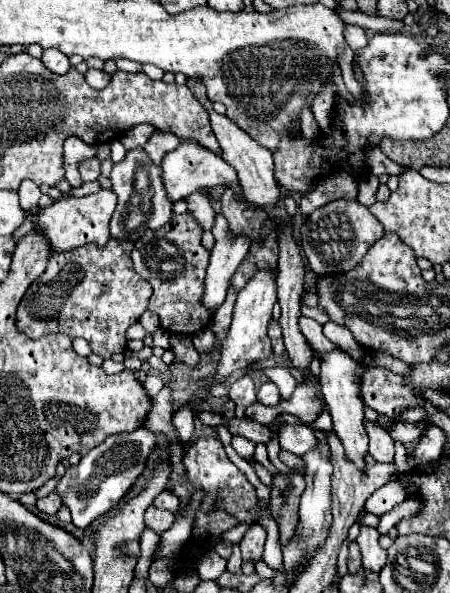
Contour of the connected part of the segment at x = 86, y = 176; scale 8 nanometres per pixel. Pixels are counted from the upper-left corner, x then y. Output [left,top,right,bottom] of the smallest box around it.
[80,158,100,182]

